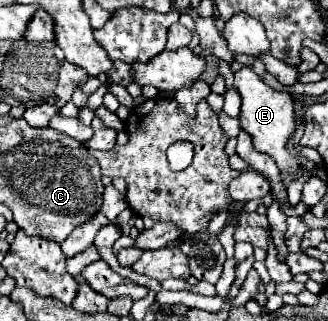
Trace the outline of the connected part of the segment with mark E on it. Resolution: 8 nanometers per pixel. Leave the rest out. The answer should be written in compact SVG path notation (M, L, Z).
M243 67L235 73L235 85L237 91L243 99L241 103L241 115L239 121L243 125L243 131L247 131L253 137L255 149L271 155L281 171L295 173L299 169L299 161L291 157L285 149L287 139L295 131L295 107L293 107L293 97L289 93L281 93L271 89L251 67Z

